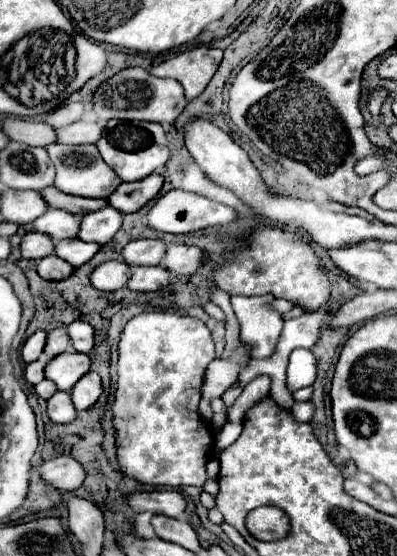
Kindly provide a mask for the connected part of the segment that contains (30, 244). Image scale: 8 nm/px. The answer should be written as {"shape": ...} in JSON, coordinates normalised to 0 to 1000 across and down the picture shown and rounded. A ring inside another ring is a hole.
{"shape":[[[68,419],[53,426],[53,462],[58,466],[103,466],[134,455],[128,426],[103,419]]]}

